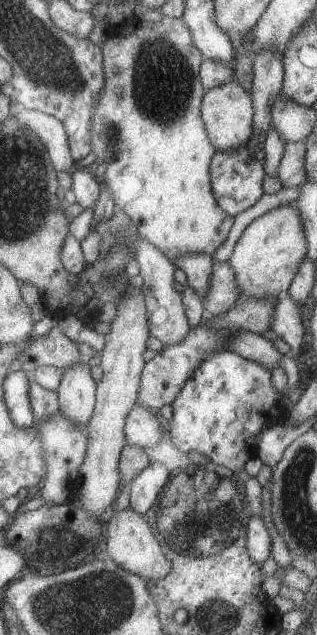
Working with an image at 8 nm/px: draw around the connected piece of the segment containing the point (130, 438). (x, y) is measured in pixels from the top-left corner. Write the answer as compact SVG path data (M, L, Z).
M140 404L126 415L125 427L123 428L128 445L136 445L142 448L156 446L167 434L160 426L159 419L150 412L150 409Z

